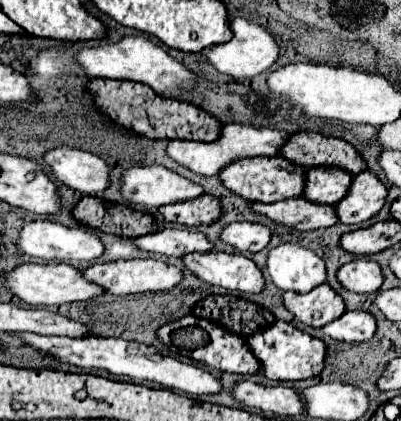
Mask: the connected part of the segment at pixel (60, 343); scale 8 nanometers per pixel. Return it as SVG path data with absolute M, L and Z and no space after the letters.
M19 334L27 344L39 348L41 352L47 352L63 362L81 366L81 368L101 368L111 374L123 374L133 380L145 380L151 384L159 384L169 390L181 390L187 394L203 396L203 394L217 394L221 390L221 382L209 374L207 370L193 366L193 364L183 364L171 356L161 354L153 346L139 344L139 342L127 342L121 338L67 338L67 336L39 336L39 334Z

